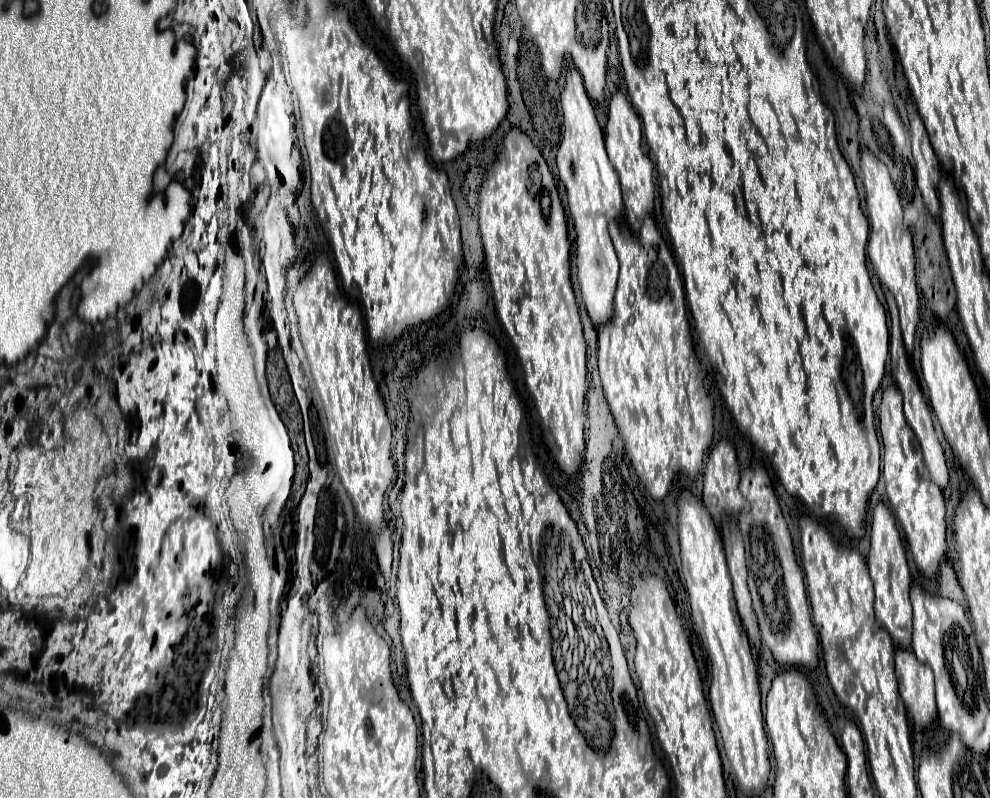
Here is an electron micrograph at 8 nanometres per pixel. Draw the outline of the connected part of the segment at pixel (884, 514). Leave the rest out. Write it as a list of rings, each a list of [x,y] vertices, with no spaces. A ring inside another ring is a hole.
[[[879,502],[873,512],[873,530],[871,530],[871,552],[867,556],[867,566],[871,572],[871,580],[875,584],[875,616],[877,622],[889,630],[893,642],[899,648],[911,646],[911,572],[907,566],[907,552],[903,546],[903,538],[897,530],[895,516],[891,510]]]

